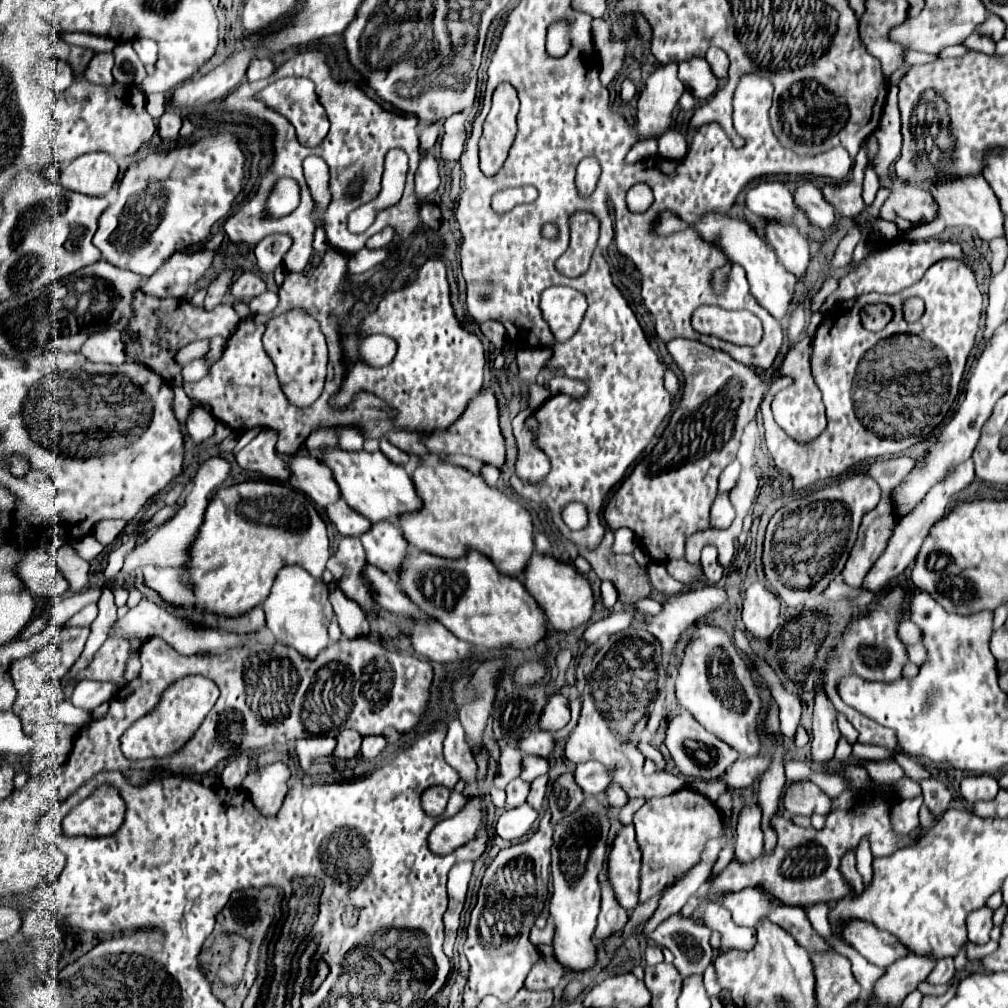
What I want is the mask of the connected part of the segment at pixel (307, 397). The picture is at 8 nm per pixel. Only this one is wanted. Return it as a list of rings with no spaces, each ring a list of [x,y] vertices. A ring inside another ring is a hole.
[[[289,310],[267,322],[263,346],[277,368],[281,388],[291,404],[311,406],[319,396],[328,364],[326,338],[319,330],[319,322],[305,310]]]

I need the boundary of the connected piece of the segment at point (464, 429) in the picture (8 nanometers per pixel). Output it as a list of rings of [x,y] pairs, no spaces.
[[[483,388],[465,408],[465,414],[449,428],[445,430],[435,430],[429,436],[421,436],[421,442],[425,444],[427,452],[431,454],[465,454],[471,458],[477,458],[485,464],[497,466],[501,468],[505,464],[505,438],[503,438],[503,430],[499,424],[499,416],[497,416],[499,408],[497,408],[497,398],[495,392],[491,388]]]

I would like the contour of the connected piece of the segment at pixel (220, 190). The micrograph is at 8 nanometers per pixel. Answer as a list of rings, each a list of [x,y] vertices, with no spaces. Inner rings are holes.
[[[221,132],[213,136],[199,138],[191,144],[181,142],[173,150],[165,154],[153,154],[145,160],[131,164],[117,186],[117,198],[107,206],[105,214],[101,214],[101,222],[97,234],[93,236],[93,244],[101,250],[103,258],[123,270],[151,278],[177,250],[189,250],[207,240],[211,234],[211,226],[223,218],[227,218],[231,204],[243,188],[243,180],[247,174],[247,158],[241,152],[237,138],[231,132]]]

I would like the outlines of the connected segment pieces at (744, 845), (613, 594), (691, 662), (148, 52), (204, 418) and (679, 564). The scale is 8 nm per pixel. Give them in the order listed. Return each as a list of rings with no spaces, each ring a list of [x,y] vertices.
[[[747,804],[741,808],[735,830],[737,830],[735,858],[743,864],[757,860],[763,854],[761,810],[757,804]]]
[[[609,580],[601,582],[601,602],[607,608],[613,608],[617,604],[617,590],[615,590],[615,586]]]
[[[701,624],[679,666],[677,676],[677,702],[687,708],[709,732],[739,750],[753,756],[761,748],[761,736],[757,730],[757,718],[761,714],[759,684],[753,670],[745,664],[741,652],[733,646],[723,628]]]
[[[135,40],[133,48],[135,48],[135,52],[139,54],[139,58],[145,66],[157,62],[157,42],[153,42],[153,40]]]
[[[199,404],[193,406],[193,414],[189,416],[189,422],[187,422],[187,434],[193,438],[193,442],[207,442],[211,436],[213,436],[213,430],[215,430],[215,422],[213,422],[213,416],[203,410]]]
[[[681,558],[681,560],[667,562],[665,566],[667,566],[667,572],[669,572],[675,580],[683,582],[685,586],[699,584],[699,580],[701,580],[701,572],[703,572],[703,570],[701,570],[699,562],[697,562],[697,564],[691,564],[691,562],[687,562],[685,558]]]

